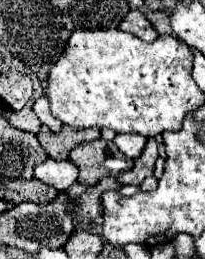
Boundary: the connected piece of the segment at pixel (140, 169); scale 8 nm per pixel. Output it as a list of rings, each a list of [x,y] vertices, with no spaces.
[[[149,138],[143,148],[143,154],[135,160],[135,166],[131,170],[123,172],[121,176],[117,176],[117,184],[119,186],[127,186],[127,184],[139,186],[147,176],[153,174],[155,160],[157,160],[157,142],[155,142],[155,138]]]

